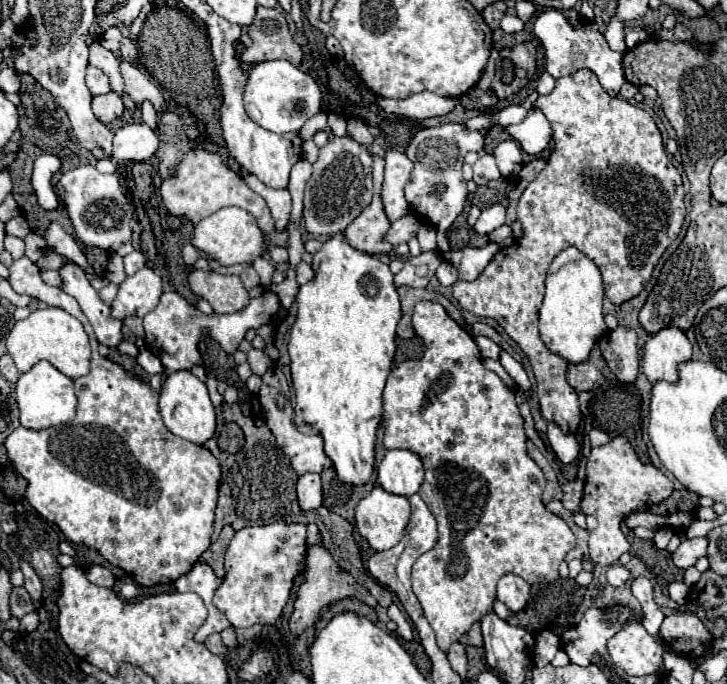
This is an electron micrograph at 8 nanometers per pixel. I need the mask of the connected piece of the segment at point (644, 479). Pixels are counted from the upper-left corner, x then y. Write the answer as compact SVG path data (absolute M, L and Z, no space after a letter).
M615 437L601 447L591 447L587 457L587 479L581 499L581 513L597 517L599 525L589 535L591 561L599 565L613 565L621 553L629 551L629 541L620 531L627 515L649 509L653 503L665 501L673 493L673 483L651 463L641 463L635 449L625 437Z

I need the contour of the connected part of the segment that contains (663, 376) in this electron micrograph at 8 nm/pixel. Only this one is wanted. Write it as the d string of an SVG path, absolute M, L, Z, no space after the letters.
M677 327L661 329L645 343L641 367L651 383L679 381L679 365L691 359L691 343Z

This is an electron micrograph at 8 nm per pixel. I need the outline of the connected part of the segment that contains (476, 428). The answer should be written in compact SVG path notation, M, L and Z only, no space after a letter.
M419 301L415 305L413 329L426 346L425 355L415 363L399 363L389 373L383 393L383 445L387 449L409 449L417 453L425 467L425 481L419 495L437 519L439 541L415 561L411 583L437 635L439 649L447 651L475 621L481 621L483 615L493 611L497 599L495 587L505 573L515 573L529 585L557 581L559 565L567 551L575 547L575 535L561 517L547 511L541 503L545 475L527 455L527 435L515 393L497 373L483 367L473 337L437 301Z

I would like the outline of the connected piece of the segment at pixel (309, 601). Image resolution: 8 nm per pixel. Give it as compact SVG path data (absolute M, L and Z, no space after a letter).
M321 543L307 549L307 561L305 561L305 571L303 571L303 575L305 575L305 583L301 583L299 589L297 589L297 601L295 601L295 605L293 605L293 615L289 617L289 629L291 629L291 633L295 633L295 635L301 635L307 627L313 627L313 625L319 621L321 609L323 609L325 605L333 603L333 601L341 601L341 599L345 599L345 597L357 597L357 599L363 601L365 605L369 605L369 607L373 607L373 609L377 607L375 597L371 597L365 587L357 585L357 581L355 581L349 573L341 571L339 565L337 565L337 561L325 551L325 547L323 547Z

